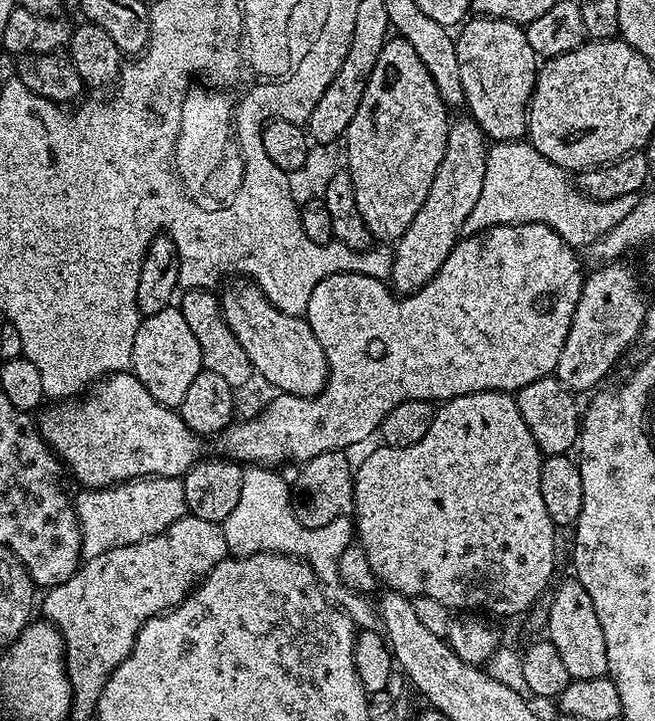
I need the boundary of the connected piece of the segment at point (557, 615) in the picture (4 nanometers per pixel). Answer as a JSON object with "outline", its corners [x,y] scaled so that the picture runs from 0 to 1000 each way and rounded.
{"outline":[[[878,802],[856,807],[843,829],[843,840],[837,846],[837,877],[834,885],[852,902],[864,929],[870,929],[875,943],[905,943],[915,938],[928,938],[925,918],[925,885],[919,879],[919,863],[913,863],[913,846],[907,835],[901,835],[901,824],[895,824],[895,813]]]}

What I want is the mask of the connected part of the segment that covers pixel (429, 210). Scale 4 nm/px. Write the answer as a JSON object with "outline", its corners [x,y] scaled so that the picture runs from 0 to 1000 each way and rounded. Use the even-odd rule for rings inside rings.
{"outline":[[[718,164],[707,165],[689,168],[681,214],[675,214],[669,241],[663,241],[663,252],[656,252],[656,269],[650,269],[644,291],[632,297],[632,308],[626,308],[623,318],[603,334],[595,394],[606,406],[635,405],[675,374],[675,363],[681,363],[698,333],[704,331],[718,291],[724,291],[730,275],[736,275],[736,247],[742,247],[748,200],[727,171]]]}

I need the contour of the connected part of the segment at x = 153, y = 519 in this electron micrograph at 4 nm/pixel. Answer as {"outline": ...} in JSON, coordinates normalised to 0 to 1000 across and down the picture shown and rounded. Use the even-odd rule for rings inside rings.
{"outline":[[[223,660],[211,666],[179,669],[168,677],[144,677],[124,684],[122,689],[115,689],[113,703],[122,725],[122,763],[130,773],[162,768],[162,763],[198,757],[231,743],[240,743],[287,710],[279,670],[266,660]]]}

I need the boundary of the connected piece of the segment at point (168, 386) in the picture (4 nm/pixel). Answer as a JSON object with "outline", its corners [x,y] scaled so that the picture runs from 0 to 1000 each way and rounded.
{"outline":[[[273,426],[241,430],[241,436],[229,436],[215,442],[205,463],[198,515],[211,524],[211,530],[217,530],[217,535],[223,535],[223,541],[229,541],[243,560],[252,560],[264,569],[273,567],[278,552],[284,552],[284,540],[296,531],[296,524],[302,524],[310,510],[302,469],[296,469]]]}

